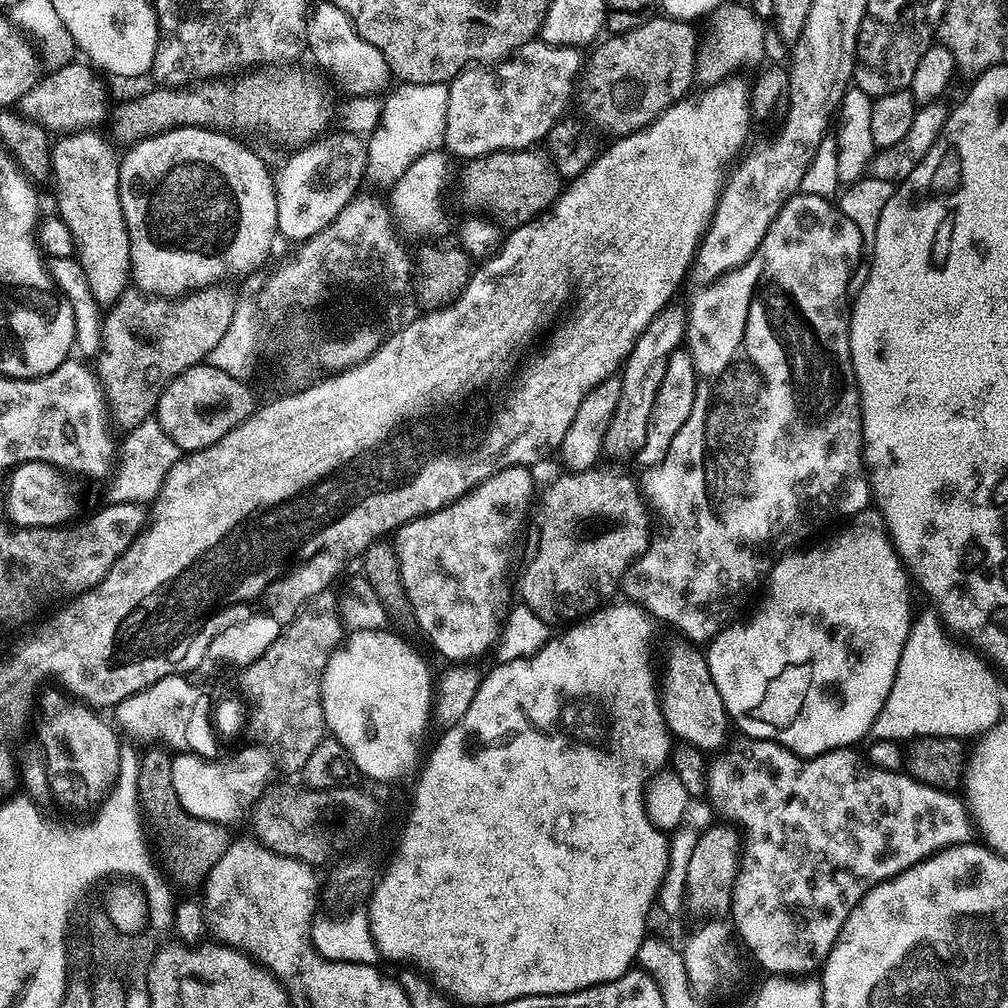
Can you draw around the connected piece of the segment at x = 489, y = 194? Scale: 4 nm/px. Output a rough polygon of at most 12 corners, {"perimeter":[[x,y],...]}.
{"perimeter":[[491,152],[464,167],[464,196],[511,230],[562,191],[551,155]]}

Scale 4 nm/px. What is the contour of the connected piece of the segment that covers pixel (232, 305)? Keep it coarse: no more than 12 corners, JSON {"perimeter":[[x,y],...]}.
{"perimeter":[[129,286],[103,313],[94,371],[122,429],[205,363],[238,301]]}

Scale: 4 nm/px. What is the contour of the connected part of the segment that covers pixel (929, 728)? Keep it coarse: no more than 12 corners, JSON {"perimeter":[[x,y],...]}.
{"perimeter":[[913,617],[873,739],[968,740],[1002,718],[991,665]]}

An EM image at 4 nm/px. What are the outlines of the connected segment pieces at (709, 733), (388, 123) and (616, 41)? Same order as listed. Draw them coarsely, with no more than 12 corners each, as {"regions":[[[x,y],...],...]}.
{"regions":[[[705,653],[677,654],[662,676],[664,721],[711,754],[730,729]],[[406,84],[383,99],[365,175],[391,187],[444,145],[448,87]],[[656,14],[586,64],[597,129],[628,136],[685,99],[696,32]]]}

